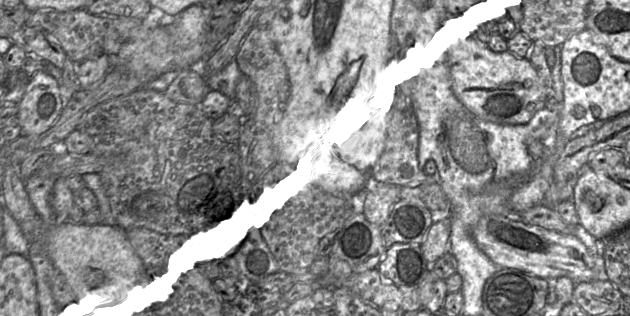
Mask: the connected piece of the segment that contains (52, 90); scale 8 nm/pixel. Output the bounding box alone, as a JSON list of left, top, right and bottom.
[18,72,63,136]

